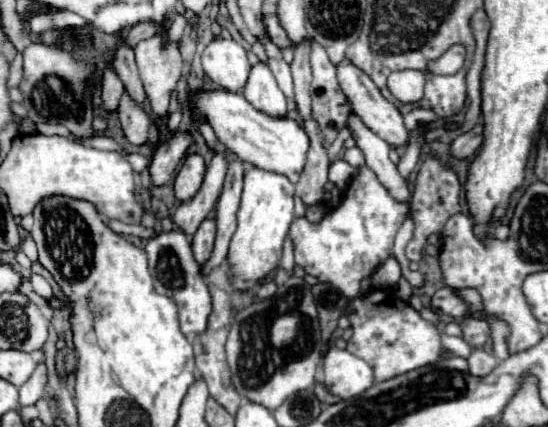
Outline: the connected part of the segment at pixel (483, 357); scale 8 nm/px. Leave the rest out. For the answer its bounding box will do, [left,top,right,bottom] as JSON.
[468,349,498,377]

